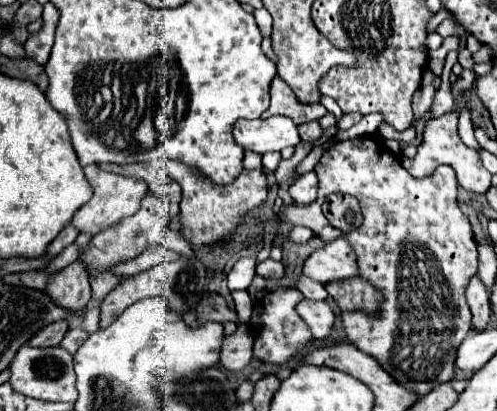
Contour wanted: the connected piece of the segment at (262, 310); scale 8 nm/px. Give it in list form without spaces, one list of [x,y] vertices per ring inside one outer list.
[[[277,288],[275,292],[267,294],[259,306],[255,306],[253,320],[251,320],[251,324],[257,330],[257,338],[255,338],[255,344],[253,344],[253,354],[259,360],[273,362],[273,364],[283,364],[283,362],[291,360],[293,356],[299,356],[301,346],[307,344],[313,338],[307,324],[296,312],[297,302],[301,298],[303,298],[301,292],[295,290],[295,288]]]

